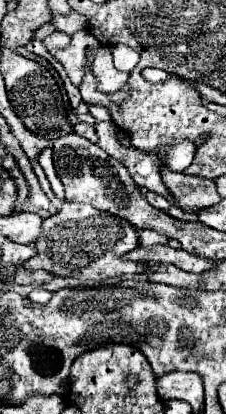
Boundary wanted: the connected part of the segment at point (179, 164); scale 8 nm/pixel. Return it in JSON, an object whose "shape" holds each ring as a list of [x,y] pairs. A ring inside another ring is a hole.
{"shape":[[[180,140],[180,142],[172,142],[172,144],[164,144],[160,148],[162,162],[172,172],[184,172],[192,164],[194,152],[196,152],[196,146],[190,140]]]}

